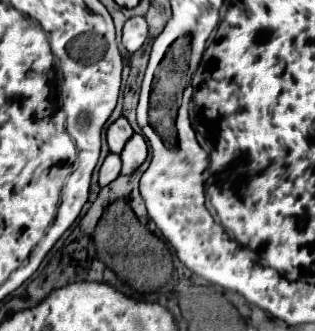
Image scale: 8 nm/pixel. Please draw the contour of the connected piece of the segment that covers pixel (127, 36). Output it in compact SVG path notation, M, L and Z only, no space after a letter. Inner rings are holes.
M132 17L132 19L126 21L124 33L122 33L122 45L130 53L138 51L144 45L146 37L148 37L148 25L146 25L144 17Z

